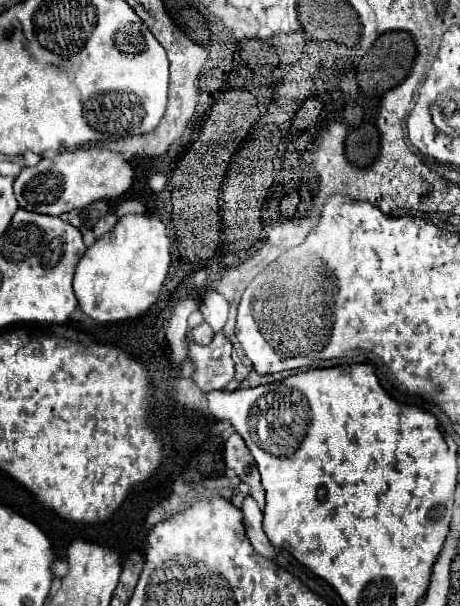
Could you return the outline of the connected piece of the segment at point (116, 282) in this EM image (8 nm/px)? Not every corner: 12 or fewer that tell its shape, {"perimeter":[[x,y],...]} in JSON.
{"perimeter":[[122,216],[76,266],[80,310],[130,320],[168,274],[164,224]]}

